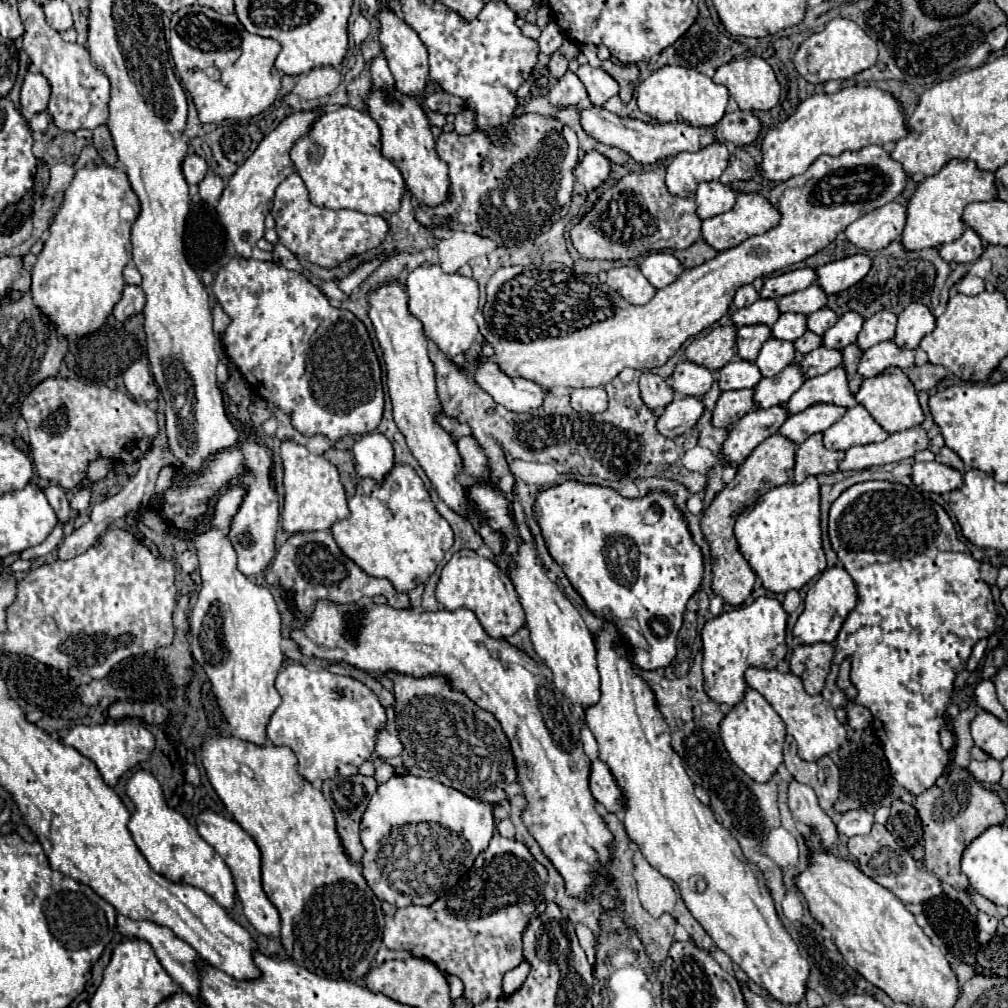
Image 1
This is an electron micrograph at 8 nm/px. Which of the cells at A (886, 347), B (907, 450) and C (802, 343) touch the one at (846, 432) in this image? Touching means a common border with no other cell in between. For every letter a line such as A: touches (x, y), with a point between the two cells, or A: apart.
A: apart
B: touches (868, 443)
C: apart

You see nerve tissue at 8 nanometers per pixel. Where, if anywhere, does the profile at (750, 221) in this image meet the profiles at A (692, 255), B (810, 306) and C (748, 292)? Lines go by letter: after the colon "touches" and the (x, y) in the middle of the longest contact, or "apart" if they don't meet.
A: touches (709, 244)
B: apart
C: apart

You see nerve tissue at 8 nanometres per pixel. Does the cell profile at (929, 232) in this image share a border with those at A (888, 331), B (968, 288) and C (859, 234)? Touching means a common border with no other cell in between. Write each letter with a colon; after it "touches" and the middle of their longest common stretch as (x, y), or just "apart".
A: apart
B: apart
C: touches (905, 221)

